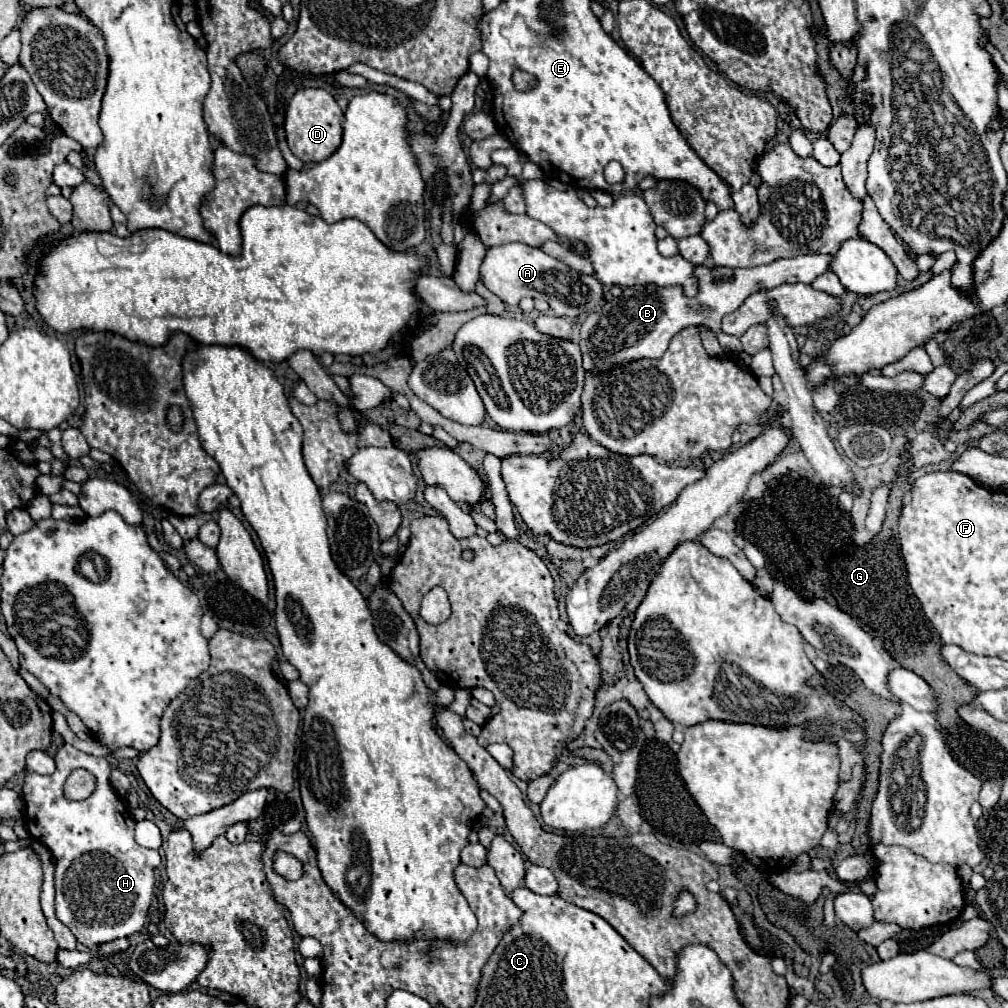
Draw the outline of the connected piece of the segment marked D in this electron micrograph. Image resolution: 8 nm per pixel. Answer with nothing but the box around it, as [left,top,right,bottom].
[286,89,344,163]

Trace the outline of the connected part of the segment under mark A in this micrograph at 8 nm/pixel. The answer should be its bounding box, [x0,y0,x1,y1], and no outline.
[480,243,602,317]

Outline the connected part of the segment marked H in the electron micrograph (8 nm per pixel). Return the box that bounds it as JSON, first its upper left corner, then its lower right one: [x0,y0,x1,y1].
[24,745,160,947]

